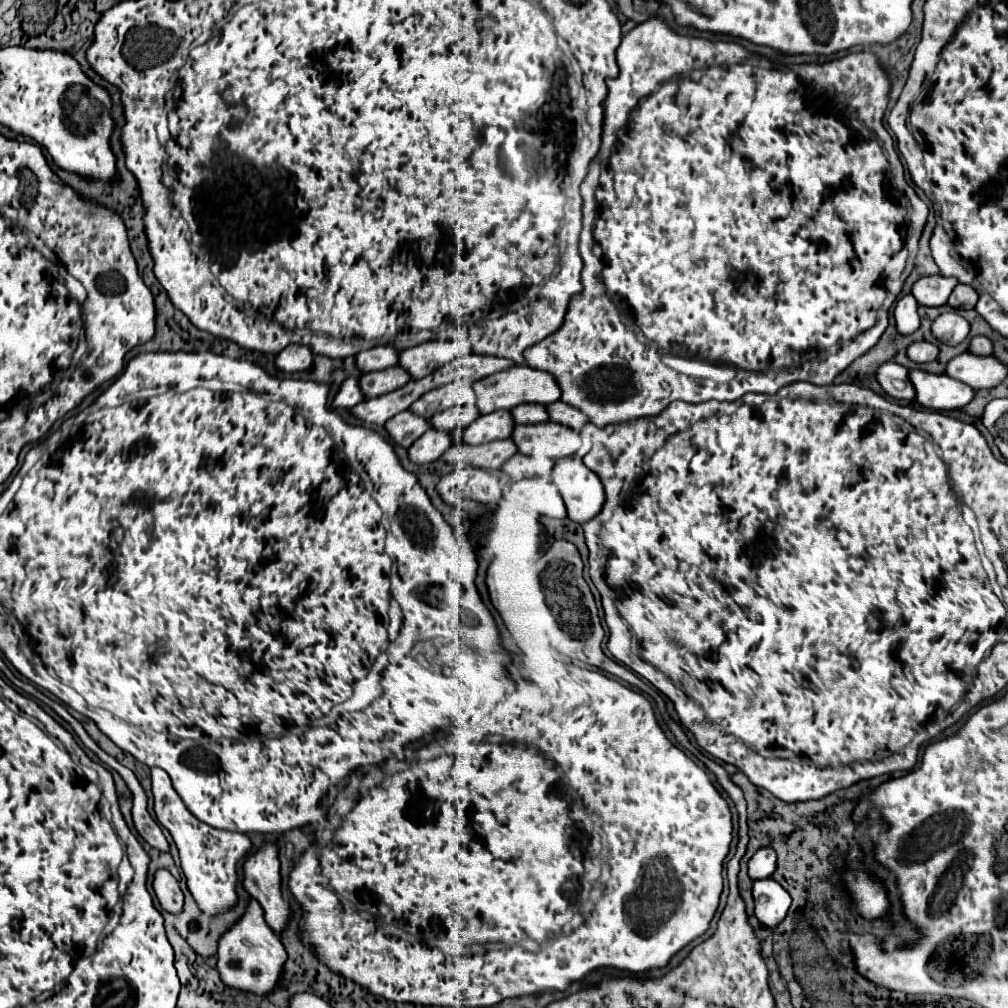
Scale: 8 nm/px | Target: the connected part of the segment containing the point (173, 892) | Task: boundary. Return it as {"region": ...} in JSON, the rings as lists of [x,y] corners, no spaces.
{"region":[[[157,869],[153,879],[153,891],[159,899],[159,905],[169,913],[181,913],[183,909],[183,893],[179,889],[177,879],[167,869]]]}

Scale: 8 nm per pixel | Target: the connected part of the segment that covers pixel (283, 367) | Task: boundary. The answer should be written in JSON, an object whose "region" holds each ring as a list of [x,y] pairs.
{"region":[[[289,345],[275,357],[275,367],[283,373],[307,371],[313,363],[313,351],[307,345]]]}

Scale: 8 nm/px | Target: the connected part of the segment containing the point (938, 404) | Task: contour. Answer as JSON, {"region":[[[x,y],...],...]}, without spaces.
{"region":[[[909,369],[909,381],[915,389],[915,401],[927,409],[961,409],[973,399],[973,389],[947,375],[935,375],[921,369]]]}

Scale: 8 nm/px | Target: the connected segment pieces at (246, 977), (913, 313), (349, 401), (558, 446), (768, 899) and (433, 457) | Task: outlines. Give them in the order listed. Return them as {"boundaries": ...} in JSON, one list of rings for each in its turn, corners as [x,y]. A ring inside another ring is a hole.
{"boundaries":[[[[249,899],[243,917],[221,935],[217,949],[217,969],[225,985],[265,995],[275,989],[285,957],[285,947],[281,945],[277,933],[273,933],[273,929],[269,929],[269,925],[265,923],[261,905],[255,899]]],[[[905,295],[895,305],[895,323],[901,335],[909,335],[919,327],[919,315],[917,315],[917,301],[913,295]]],[[[349,377],[349,381],[343,381],[337,395],[331,401],[333,409],[351,409],[353,405],[357,405],[359,401],[363,401],[363,393],[359,389],[359,379],[357,377]]],[[[537,423],[537,425],[517,425],[511,433],[517,451],[523,455],[545,455],[545,457],[571,457],[581,447],[581,437],[577,431],[559,423]]],[[[763,879],[753,883],[753,899],[755,899],[755,917],[761,925],[773,929],[777,927],[791,905],[789,893],[773,879]]],[[[429,429],[407,449],[409,459],[417,465],[437,461],[449,449],[449,443],[451,443],[451,435],[447,431]]]]}

